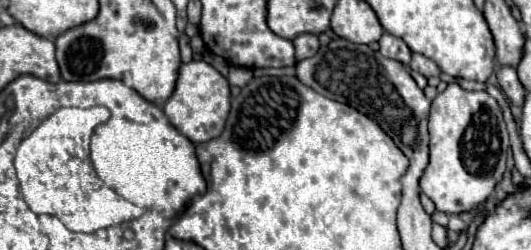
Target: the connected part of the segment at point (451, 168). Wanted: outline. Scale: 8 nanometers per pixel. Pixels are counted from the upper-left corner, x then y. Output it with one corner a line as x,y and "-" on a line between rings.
448,84
448,88
432,100
428,130
430,130
430,164
420,180
422,192
434,202
438,212
462,214
476,210
502,182
502,176
506,172
506,154
510,148
510,140
498,102
484,90
470,92
464,90
460,84

